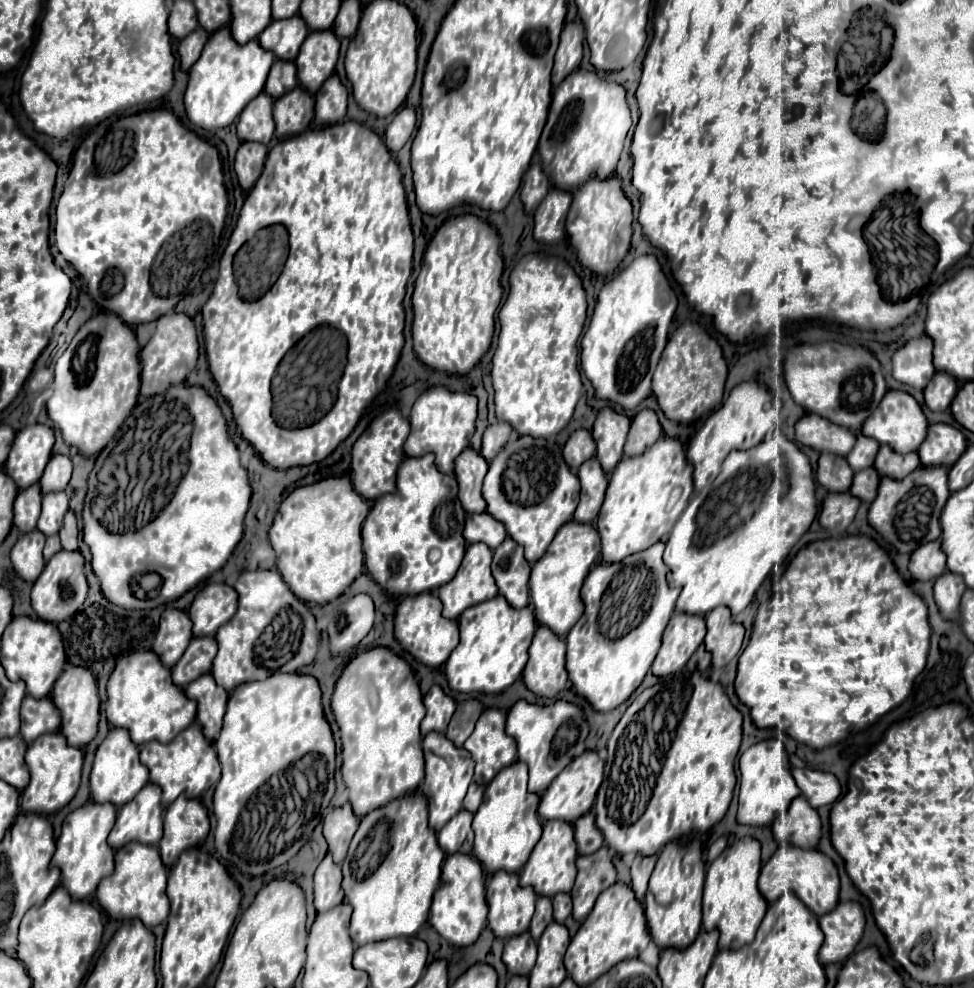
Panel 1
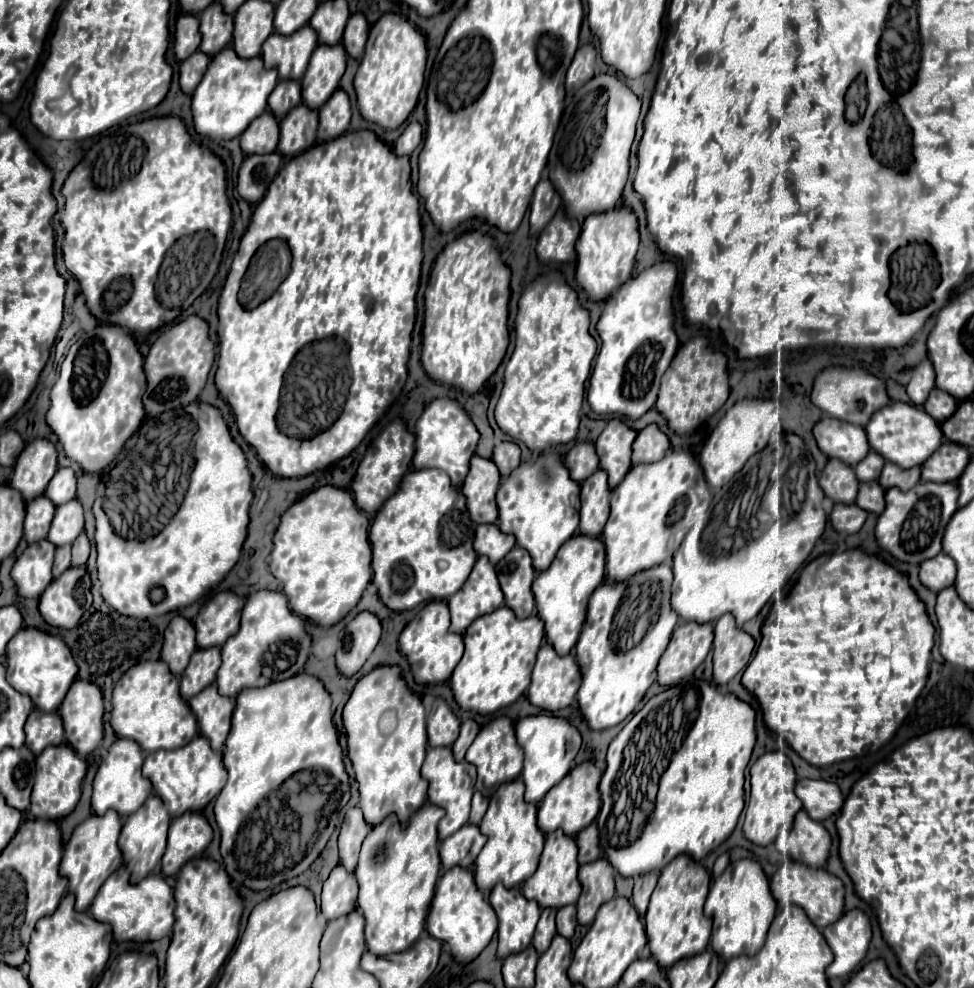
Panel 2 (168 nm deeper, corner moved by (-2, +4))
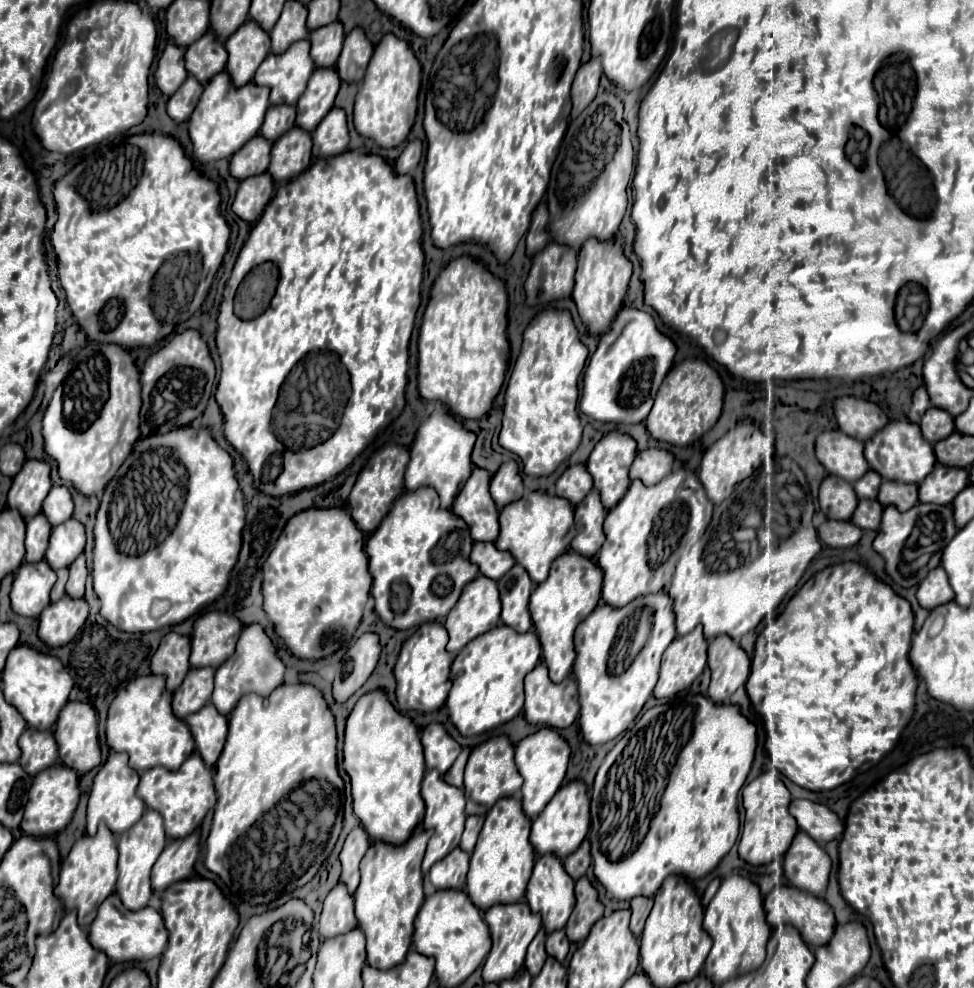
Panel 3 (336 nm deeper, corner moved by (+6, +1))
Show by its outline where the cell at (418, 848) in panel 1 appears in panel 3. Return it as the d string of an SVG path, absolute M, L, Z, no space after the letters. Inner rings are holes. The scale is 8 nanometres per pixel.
M416 830L404 844L394 846L386 842L372 842L368 854L360 864L360 884L354 892L358 926L366 936L368 964L380 970L388 970L404 962L406 952L412 942L414 918L424 902L420 870L426 842L432 836L428 830Z

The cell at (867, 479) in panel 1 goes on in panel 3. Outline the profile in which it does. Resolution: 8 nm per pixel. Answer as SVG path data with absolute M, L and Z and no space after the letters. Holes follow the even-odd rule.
M858 500L858 508L852 514L852 522L858 528L870 528L878 530L880 518L882 518L882 504L878 500Z

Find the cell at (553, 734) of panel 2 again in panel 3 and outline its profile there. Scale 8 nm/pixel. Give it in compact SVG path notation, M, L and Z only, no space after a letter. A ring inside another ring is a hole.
M542 728L542 730L522 738L514 746L514 750L516 750L514 760L516 760L518 772L524 778L524 784L520 788L522 808L524 808L528 818L536 818L544 810L544 806L550 802L550 798L556 794L556 790L560 788L560 784L564 780L568 760L570 760L570 746L556 730Z

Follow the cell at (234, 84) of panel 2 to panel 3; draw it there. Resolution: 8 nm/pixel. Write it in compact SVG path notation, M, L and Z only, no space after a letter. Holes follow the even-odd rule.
M226 70L218 72L204 86L204 92L188 120L188 132L194 144L194 156L200 162L212 162L232 156L236 150L242 148L244 142L248 142L252 136L260 132L268 106L270 106L268 88L260 88L254 82L244 84L244 88L236 88Z

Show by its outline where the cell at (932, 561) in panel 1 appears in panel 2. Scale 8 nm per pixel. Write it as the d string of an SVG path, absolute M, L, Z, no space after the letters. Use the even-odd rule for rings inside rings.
M944 553L920 565L920 583L934 593L940 593L942 589L952 587L954 581L956 581L956 563Z

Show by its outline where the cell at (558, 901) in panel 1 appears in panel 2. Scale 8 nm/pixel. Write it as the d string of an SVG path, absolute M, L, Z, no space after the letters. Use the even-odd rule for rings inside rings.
M566 905L566 907L558 909L556 927L558 927L558 935L562 935L566 939L570 939L574 935L574 927L576 927L576 907L574 905Z

